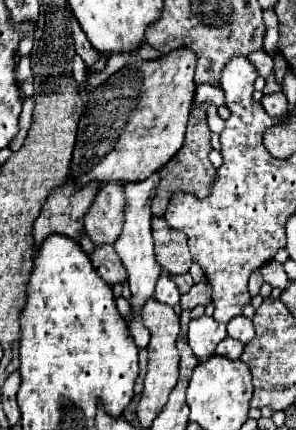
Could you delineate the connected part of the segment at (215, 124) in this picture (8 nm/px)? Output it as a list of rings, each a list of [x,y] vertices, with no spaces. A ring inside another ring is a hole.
[[[211,104],[211,108],[207,110],[207,120],[209,120],[209,128],[211,128],[211,132],[215,132],[215,134],[223,134],[225,120],[221,120],[221,118],[219,118],[217,108],[215,108],[213,104]]]

